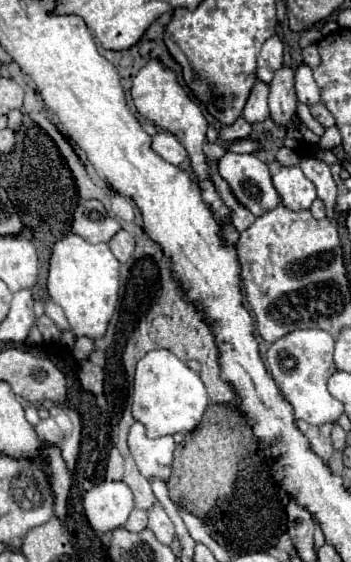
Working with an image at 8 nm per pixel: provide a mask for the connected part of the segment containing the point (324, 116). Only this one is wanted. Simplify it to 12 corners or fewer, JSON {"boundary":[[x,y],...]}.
{"boundary":[[324,103],[312,105],[314,119],[324,127],[334,125],[332,113],[326,109]]}

